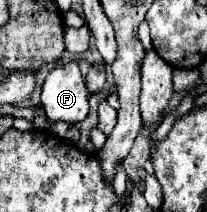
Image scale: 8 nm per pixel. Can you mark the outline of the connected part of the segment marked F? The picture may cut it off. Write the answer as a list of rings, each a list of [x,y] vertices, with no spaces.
[[[76,61],[48,73],[42,87],[42,107],[52,121],[76,123],[88,115],[88,89]]]

